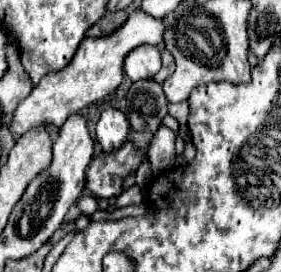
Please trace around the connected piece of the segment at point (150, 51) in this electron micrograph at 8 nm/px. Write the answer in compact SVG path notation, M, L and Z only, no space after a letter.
M140 46L134 48L124 60L124 74L132 80L146 80L152 78L162 68L160 50L156 46Z

